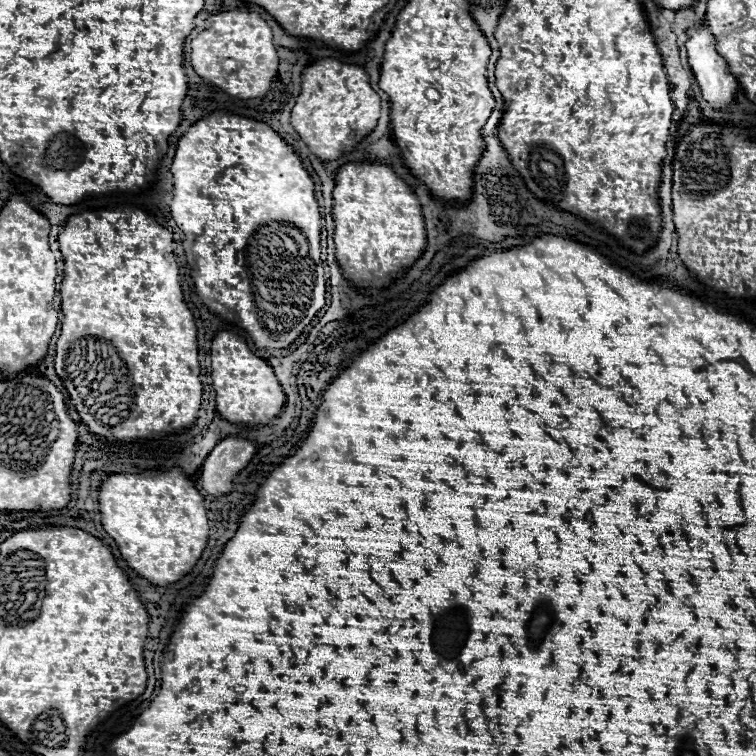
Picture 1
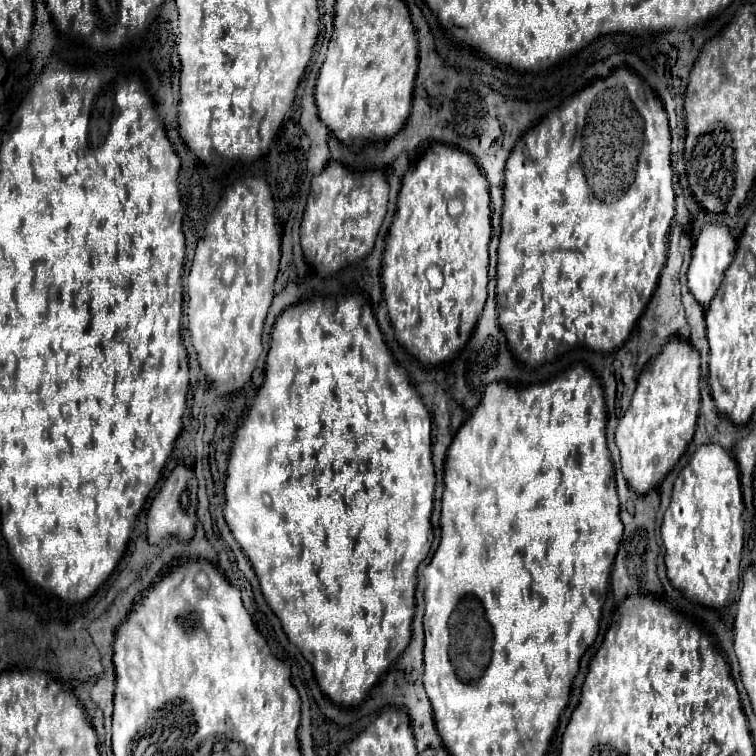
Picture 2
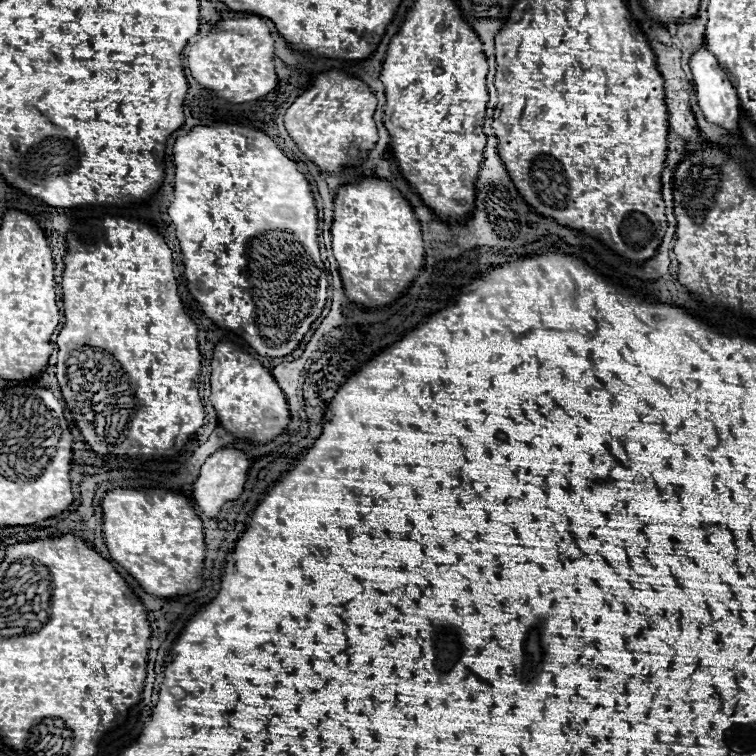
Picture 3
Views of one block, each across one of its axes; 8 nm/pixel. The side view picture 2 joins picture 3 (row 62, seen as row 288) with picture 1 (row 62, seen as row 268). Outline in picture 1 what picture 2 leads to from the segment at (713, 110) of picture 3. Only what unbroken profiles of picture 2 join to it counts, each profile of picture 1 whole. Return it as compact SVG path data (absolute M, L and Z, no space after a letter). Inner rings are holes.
M708 26L690 28L688 36L688 64L694 72L704 100L714 110L728 108L734 102L738 82L730 74L726 60L714 48L716 38L710 34Z

